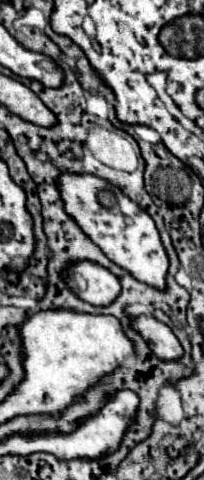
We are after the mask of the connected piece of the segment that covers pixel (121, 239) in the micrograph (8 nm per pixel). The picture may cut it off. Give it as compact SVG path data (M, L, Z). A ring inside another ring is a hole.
M61 174L59 176L59 190L65 202L65 210L75 218L75 222L83 228L83 232L105 252L105 256L127 270L139 282L145 282L157 290L165 290L165 278L169 270L169 256L163 248L159 230L151 216L141 210L131 198L127 198L119 188L111 186L103 178L93 174ZM109 190L115 194L117 204L113 208L105 208L97 194Z

